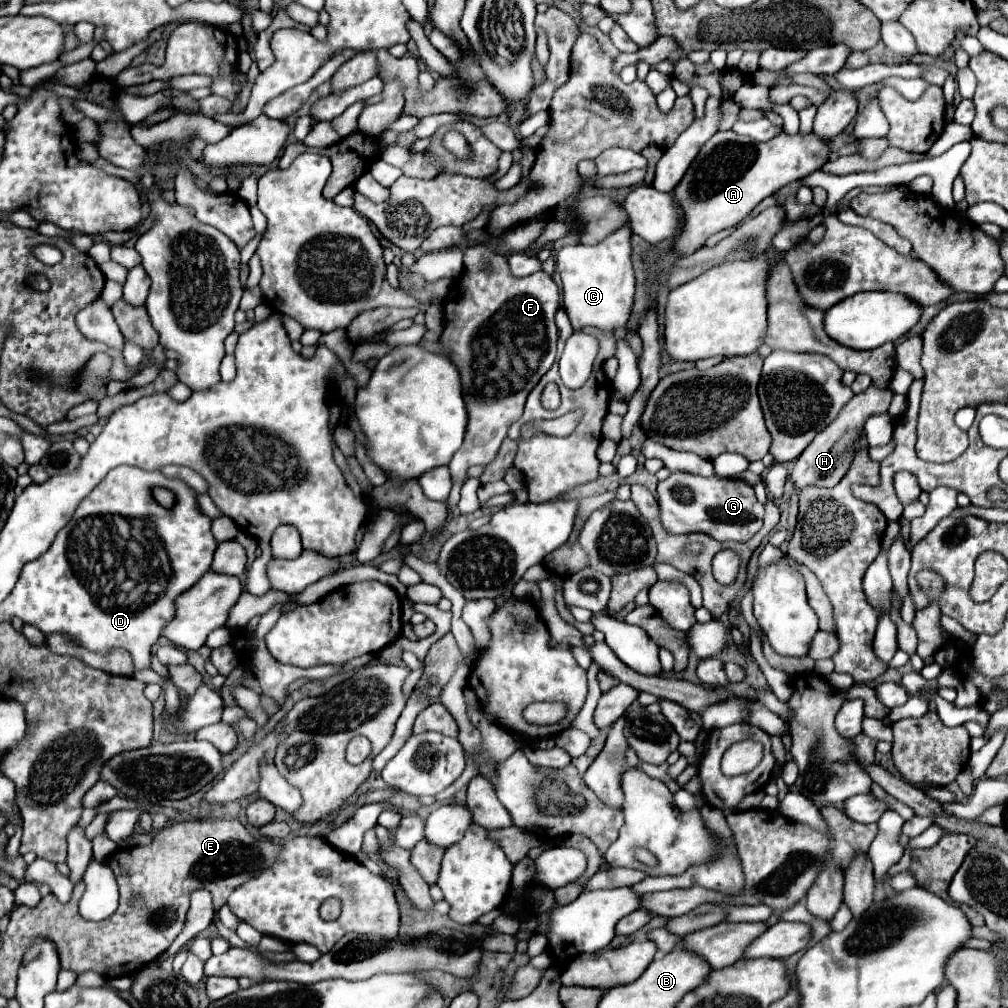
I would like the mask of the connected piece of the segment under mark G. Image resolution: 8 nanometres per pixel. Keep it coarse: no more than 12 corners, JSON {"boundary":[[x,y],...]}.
{"boundary":[[672,472],[658,482],[666,532],[748,542],[764,506],[740,480]]}

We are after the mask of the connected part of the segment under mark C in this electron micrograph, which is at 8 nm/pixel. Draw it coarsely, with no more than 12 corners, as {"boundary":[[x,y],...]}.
{"boundary":[[628,226],[564,246],[556,266],[574,330],[616,342],[614,388],[640,384],[626,342],[634,302]]}

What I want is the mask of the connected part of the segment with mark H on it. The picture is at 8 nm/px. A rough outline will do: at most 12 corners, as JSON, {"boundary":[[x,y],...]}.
{"boundary":[[870,384],[800,454],[792,480],[832,488],[864,422],[894,392]]}

